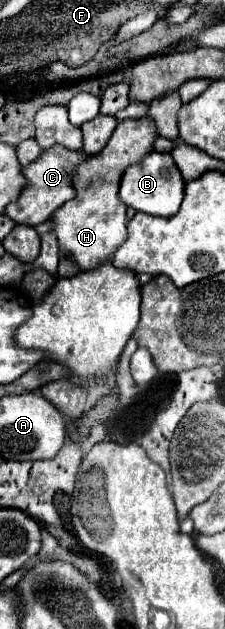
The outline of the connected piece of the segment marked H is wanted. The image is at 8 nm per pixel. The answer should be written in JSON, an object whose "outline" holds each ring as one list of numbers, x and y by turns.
{"outline":[[149,116,123,120,117,124,107,146,99,154,89,156,83,164,77,166,77,176,73,180,77,188,77,196,65,202,53,214,53,232,57,234,61,252,71,254,71,258,83,270,93,270,93,266,111,262,115,250,125,242,127,206,121,200,117,200,119,182,127,166,141,162,147,156,147,152,153,152,155,138,157,138,155,122,151,122]]}

